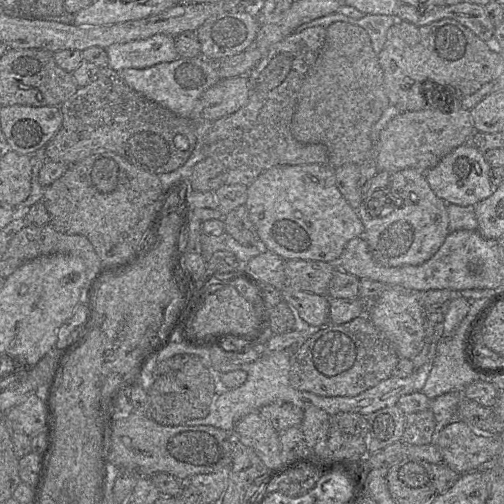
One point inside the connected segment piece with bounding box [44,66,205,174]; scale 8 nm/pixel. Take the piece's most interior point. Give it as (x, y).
(106, 115)

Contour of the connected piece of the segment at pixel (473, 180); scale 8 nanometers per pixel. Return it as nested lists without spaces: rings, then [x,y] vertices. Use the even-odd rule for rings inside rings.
[[[463,144],[444,156],[440,162],[425,172],[426,180],[436,196],[447,204],[459,206],[476,205],[496,190],[489,178],[491,166],[482,152]]]

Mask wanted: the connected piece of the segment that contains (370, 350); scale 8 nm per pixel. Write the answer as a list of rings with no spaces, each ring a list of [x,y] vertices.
[[[358,316],[344,324],[326,324],[314,328],[313,334],[290,356],[290,383],[300,391],[320,396],[356,396],[392,376],[400,357],[385,335],[367,316]]]

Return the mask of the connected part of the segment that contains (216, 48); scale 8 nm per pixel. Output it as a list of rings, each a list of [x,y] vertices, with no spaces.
[[[251,12],[221,14],[207,20],[195,32],[201,44],[201,56],[209,61],[220,61],[253,46],[261,26]]]

